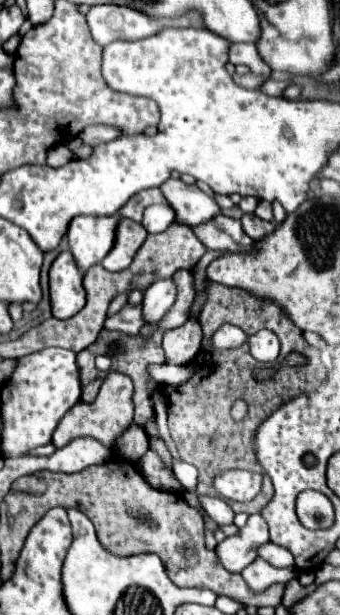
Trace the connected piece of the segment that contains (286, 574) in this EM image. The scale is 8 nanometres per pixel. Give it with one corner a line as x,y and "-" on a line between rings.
256,558
250,566
246,566
246,570
242,570
242,576
248,582
248,586
254,588
254,592
260,592
274,582
282,582
282,578
284,582
288,582
298,574
296,574
296,568
274,568
266,560

